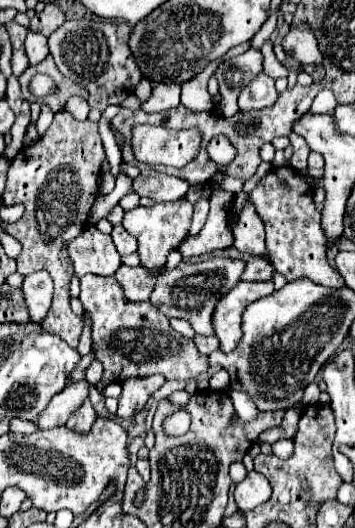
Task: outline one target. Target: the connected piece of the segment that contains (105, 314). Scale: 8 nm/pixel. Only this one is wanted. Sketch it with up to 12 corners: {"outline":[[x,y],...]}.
{"outline":[[114,277],[80,283],[92,319],[94,385],[208,369],[194,341]]}

